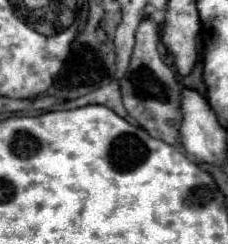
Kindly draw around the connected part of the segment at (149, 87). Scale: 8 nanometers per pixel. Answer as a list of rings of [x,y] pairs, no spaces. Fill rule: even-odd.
[[[144,17],[136,29],[136,47],[132,55],[130,69],[120,81],[120,91],[122,91],[122,101],[130,117],[134,117],[152,137],[174,143],[180,135],[180,85],[174,77],[174,71],[170,65],[164,63],[164,59],[158,53],[158,43],[160,43],[160,29],[158,25],[150,19]]]

